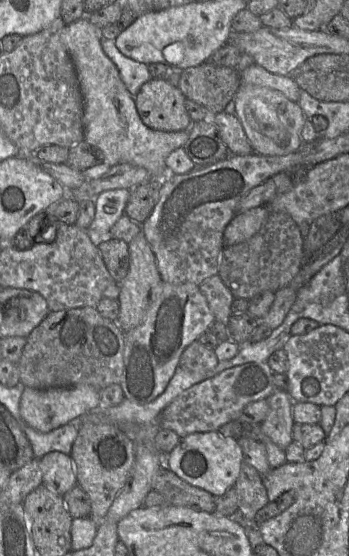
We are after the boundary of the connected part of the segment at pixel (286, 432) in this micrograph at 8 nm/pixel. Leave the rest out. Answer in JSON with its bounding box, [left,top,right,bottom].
[260,390,294,450]

